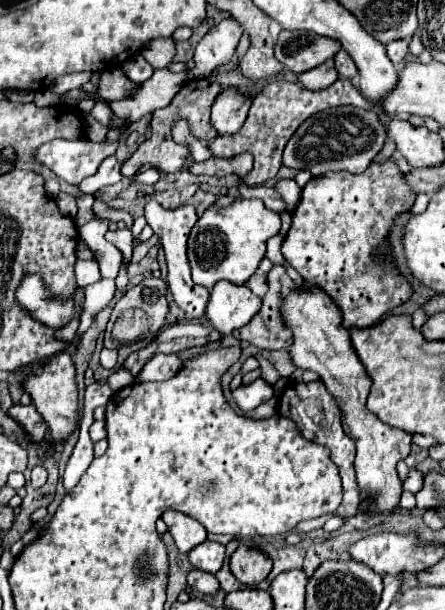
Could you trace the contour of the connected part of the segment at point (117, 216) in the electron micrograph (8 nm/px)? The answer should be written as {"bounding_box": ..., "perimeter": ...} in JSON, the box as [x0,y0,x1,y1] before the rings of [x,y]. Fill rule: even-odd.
{"bounding_box":[92,200,133,228],"perimeter":[[[100,200],[94,202],[92,212],[94,212],[96,220],[108,220],[108,222],[114,222],[114,224],[116,222],[124,222],[127,228],[131,228],[133,225],[133,217],[130,212],[126,212],[126,210],[114,210],[106,202],[100,202]]]}

